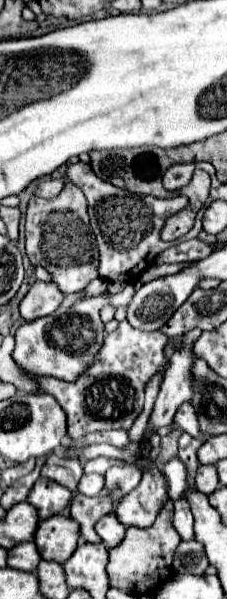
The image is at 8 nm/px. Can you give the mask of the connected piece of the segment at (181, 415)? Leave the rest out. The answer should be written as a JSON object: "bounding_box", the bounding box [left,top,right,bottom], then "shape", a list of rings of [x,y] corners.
{"bounding_box":[176,403,210,441],"shape":[[[186,403],[186,405],[182,405],[182,407],[178,409],[176,419],[178,419],[178,427],[180,427],[182,431],[190,433],[192,437],[198,437],[198,435],[200,435],[200,439],[202,439],[202,441],[210,437],[210,435],[202,435],[202,433],[198,433],[198,421],[196,421],[194,409],[192,409],[188,403]]]}

